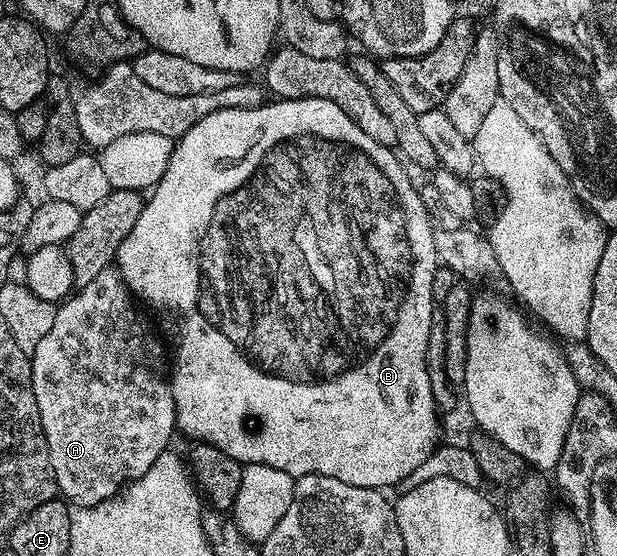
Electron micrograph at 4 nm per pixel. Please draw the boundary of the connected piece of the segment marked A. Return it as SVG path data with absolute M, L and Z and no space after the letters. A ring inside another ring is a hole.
M111 268L100 272L100 276L88 284L84 284L77 292L71 293L56 309L56 320L52 320L52 328L47 332L40 344L36 344L33 354L30 355L32 368L32 388L36 396L36 408L40 412L40 424L44 428L44 436L48 440L48 456L52 460L52 472L56 476L58 493L67 503L75 507L95 506L106 502L109 498L122 493L130 483L144 476L152 464L156 464L156 456L165 450L171 449L174 434L176 435L176 408L168 377L168 354L162 351L162 342L154 335L154 330L142 319L136 301L126 282L117 269Z

